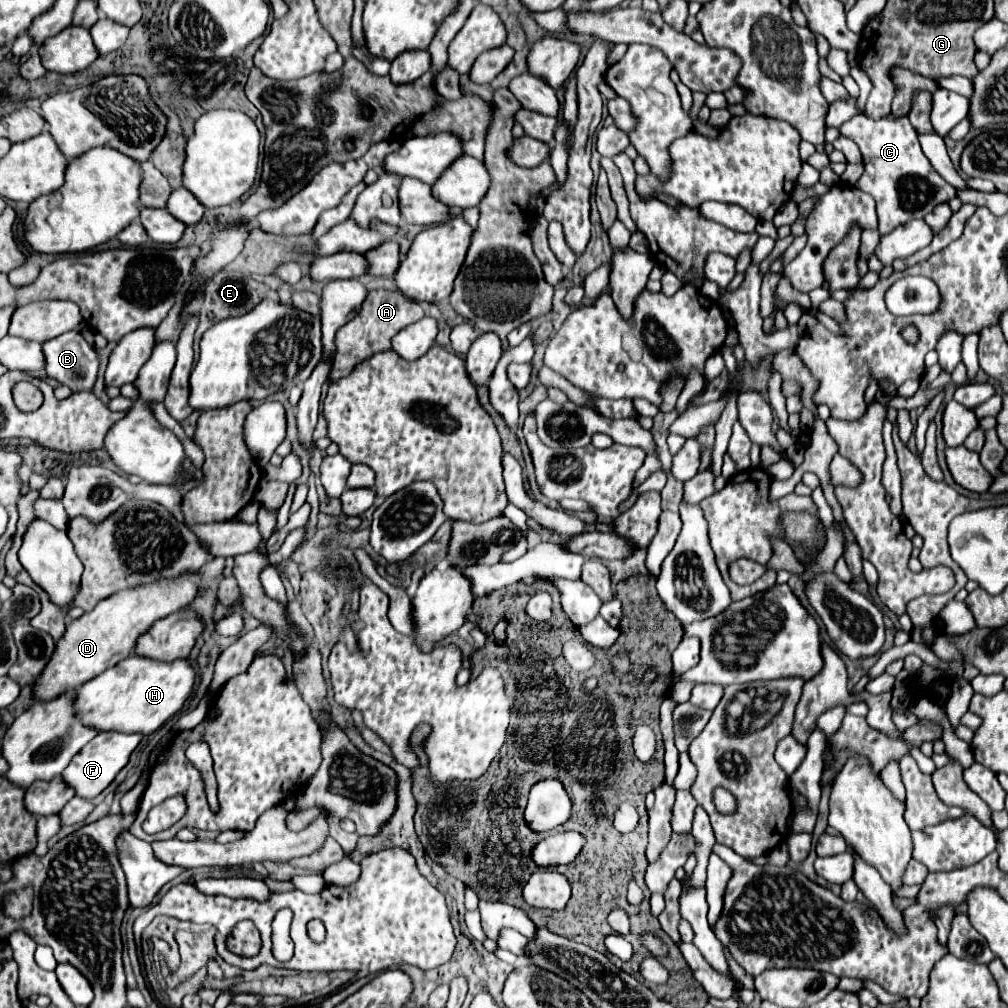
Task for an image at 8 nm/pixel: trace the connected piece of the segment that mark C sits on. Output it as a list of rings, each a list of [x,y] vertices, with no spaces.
[[[855,116],[841,126],[841,134],[851,138],[863,154],[865,172],[855,186],[873,194],[881,234],[888,234],[911,218],[923,218],[939,202],[949,202],[955,196],[955,188],[935,172],[931,162],[921,152],[917,132],[909,124],[909,118],[885,118],[875,122],[867,116]]]

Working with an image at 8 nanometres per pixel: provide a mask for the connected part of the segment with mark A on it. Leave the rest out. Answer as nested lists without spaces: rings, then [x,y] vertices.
[[[369,290],[367,292],[367,298],[363,300],[361,304],[361,310],[345,324],[337,330],[337,336],[335,336],[335,344],[337,344],[337,354],[335,354],[335,362],[331,366],[331,372],[329,372],[329,380],[339,380],[339,378],[345,378],[353,372],[353,368],[371,358],[373,354],[377,352],[385,352],[389,350],[389,344],[391,344],[391,338],[403,330],[405,326],[421,320],[425,314],[423,314],[423,308],[417,304],[417,302],[411,302],[411,300],[405,300],[399,292],[395,290]]]

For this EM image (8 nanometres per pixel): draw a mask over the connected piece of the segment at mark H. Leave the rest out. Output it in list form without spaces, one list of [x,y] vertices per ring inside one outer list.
[[[131,654],[113,668],[95,676],[77,690],[77,716],[83,724],[89,724],[101,732],[141,732],[151,734],[159,730],[169,718],[173,718],[185,702],[193,696],[197,684],[197,672],[185,658],[173,662],[161,662],[145,656]]]

